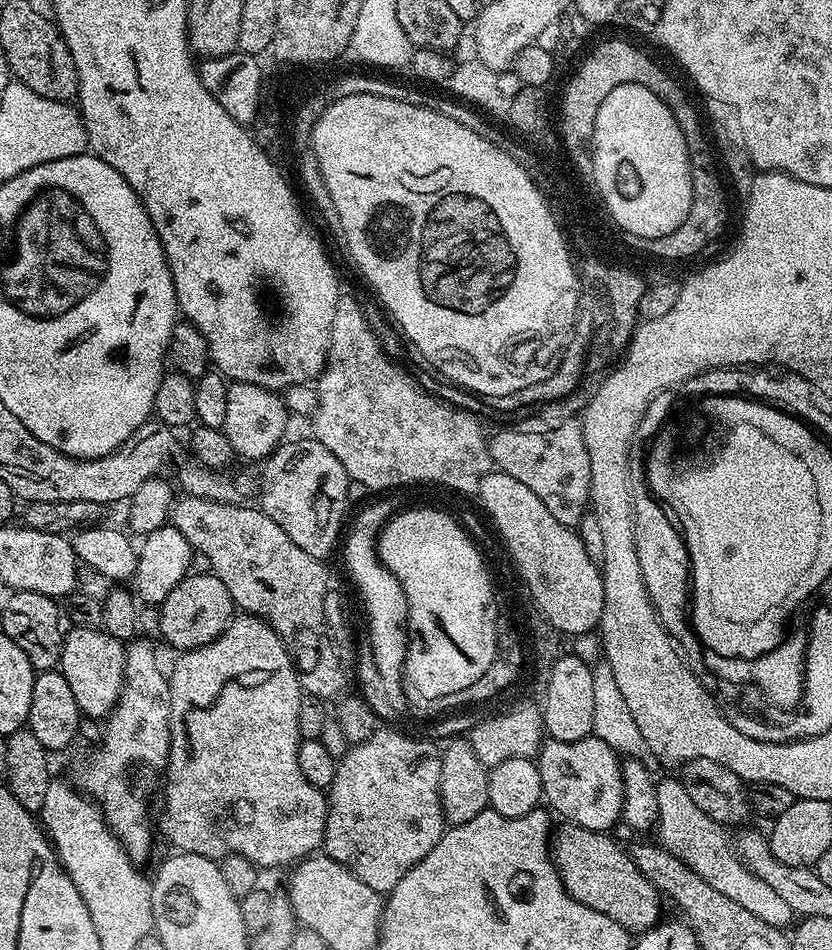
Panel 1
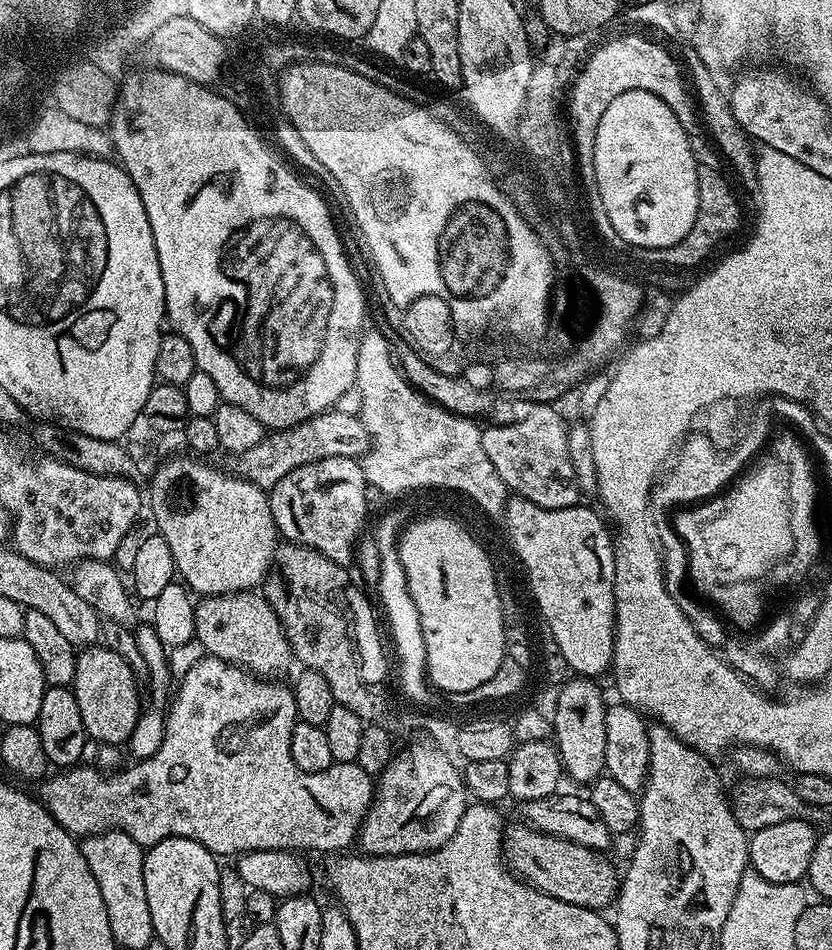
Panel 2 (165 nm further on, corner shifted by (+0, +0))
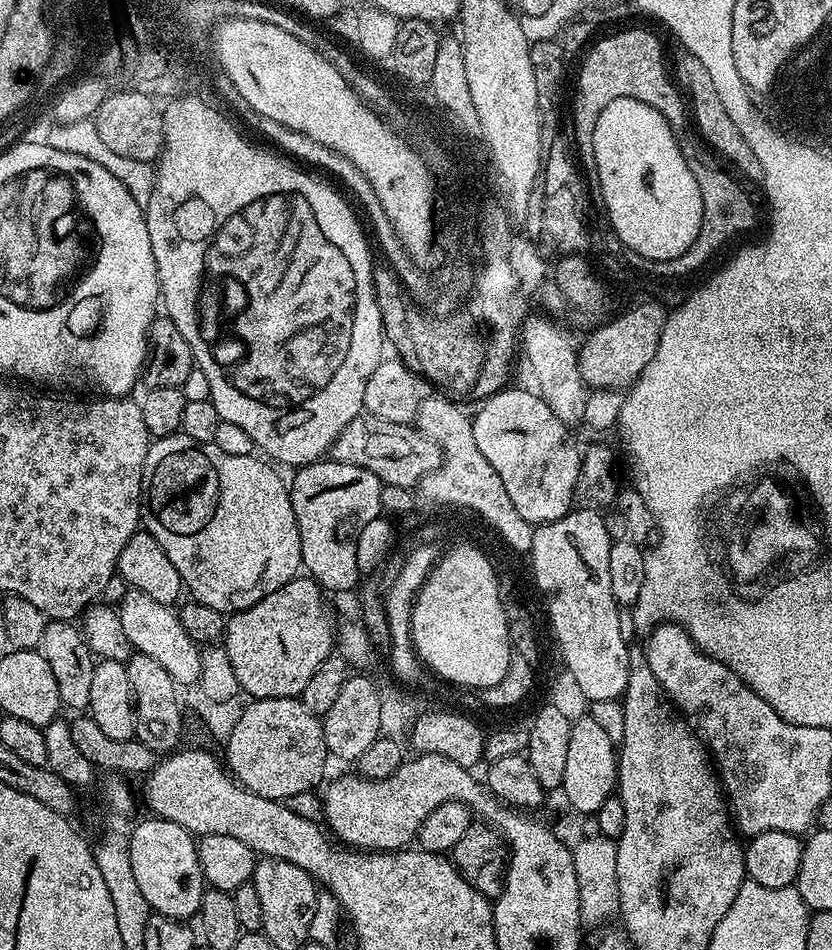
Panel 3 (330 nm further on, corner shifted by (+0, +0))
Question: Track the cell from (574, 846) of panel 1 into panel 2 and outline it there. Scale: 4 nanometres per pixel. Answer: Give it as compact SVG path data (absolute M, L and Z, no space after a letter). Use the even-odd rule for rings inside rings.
M523 822L509 823L504 829L504 863L512 873L526 881L531 888L550 894L550 898L558 898L562 902L570 902L574 906L604 910L611 905L618 895L618 868L607 860L607 855L595 852L592 848L578 846L566 838L558 838L554 834L539 832Z

